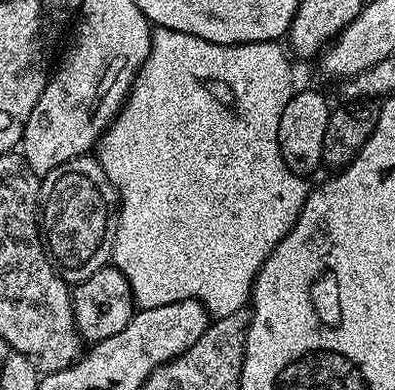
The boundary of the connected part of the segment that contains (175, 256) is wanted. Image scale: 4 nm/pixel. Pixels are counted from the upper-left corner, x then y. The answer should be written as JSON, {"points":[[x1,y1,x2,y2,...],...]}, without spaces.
{"points":[[154,27,150,37,150,57,138,70,134,85,126,96,125,103,117,119,111,123,106,134,102,136,97,148,98,164,104,169,108,181,118,190,120,210,116,241,110,254,113,266,130,283,135,304,139,308,156,305,172,305,172,301,198,299,214,319,223,319,229,315,239,314,242,306,249,304,254,289,254,277,264,265,264,261,276,249,276,245,290,232,292,225,300,217,300,209,309,197,312,187,303,176,291,171,284,161,278,144,280,113,284,105,294,96,294,71,290,68,291,56,278,41,268,43,209,43,200,37,180,33,176,29]]}

